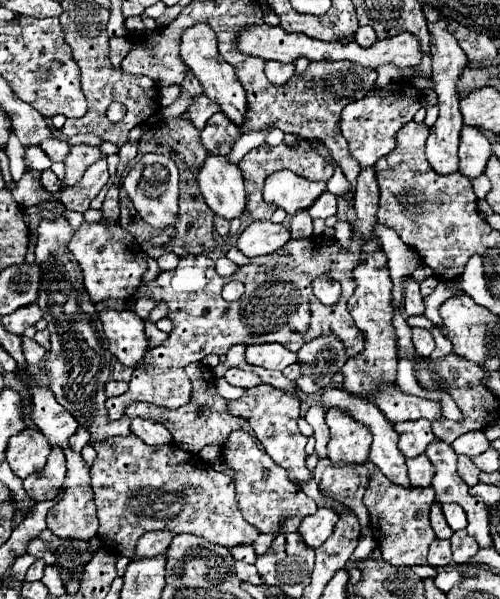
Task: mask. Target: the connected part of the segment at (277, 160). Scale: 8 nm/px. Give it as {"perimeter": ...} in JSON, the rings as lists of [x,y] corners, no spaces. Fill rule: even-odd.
{"perimeter":[[[298,140],[298,144],[294,148],[286,146],[286,144],[278,144],[278,146],[268,146],[268,144],[262,144],[254,150],[250,150],[240,162],[238,162],[238,168],[242,170],[242,176],[244,176],[244,186],[246,186],[246,212],[254,218],[254,220],[270,220],[276,206],[274,204],[266,204],[262,200],[262,186],[264,186],[264,180],[266,176],[270,176],[272,172],[276,170],[292,170],[294,174],[306,178],[306,180],[314,180],[314,182],[328,182],[332,172],[334,172],[334,166],[328,164],[322,156],[318,156],[312,148],[310,148],[310,142],[308,140]]]}

